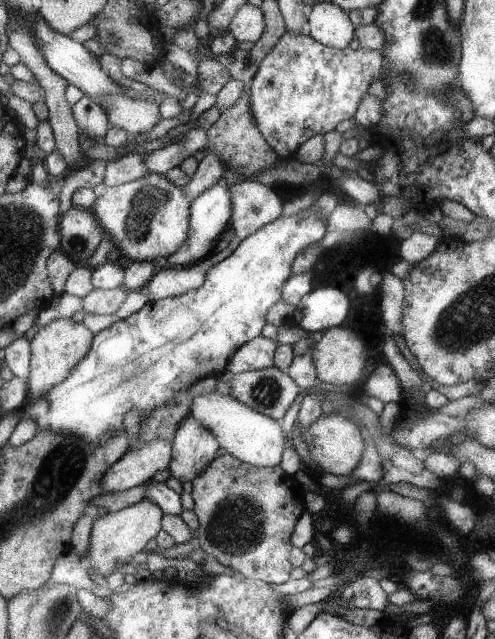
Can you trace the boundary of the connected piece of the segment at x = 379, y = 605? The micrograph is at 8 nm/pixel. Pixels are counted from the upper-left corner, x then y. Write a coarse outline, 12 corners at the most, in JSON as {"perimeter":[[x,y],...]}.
{"perimeter":[[361,576],[351,586],[351,605],[385,614],[389,595],[376,577]]}

